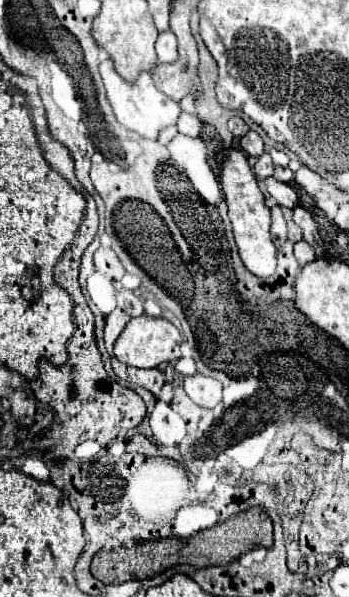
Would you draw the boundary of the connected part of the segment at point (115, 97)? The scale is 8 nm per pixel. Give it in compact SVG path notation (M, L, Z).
M107 60L107 62L101 62L99 66L101 70L101 76L103 76L103 84L105 84L105 90L107 90L107 98L109 98L109 104L117 116L117 120L133 130L133 132L139 132L141 136L147 136L147 138L157 138L159 132L167 126L173 126L177 124L177 118L181 114L181 108L175 100L171 100L169 96L163 96L155 84L153 84L153 78L149 72L143 72L139 76L139 80L135 84L129 84L125 82L113 68L113 62Z

